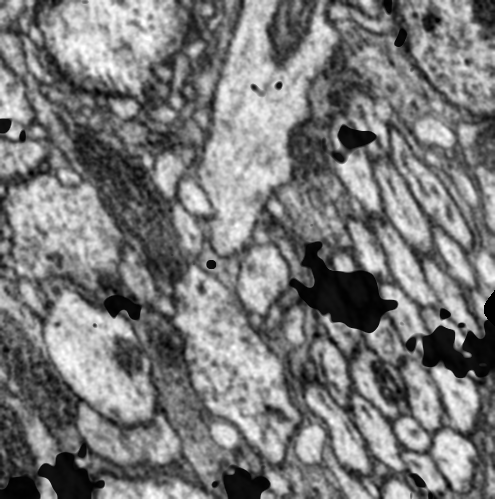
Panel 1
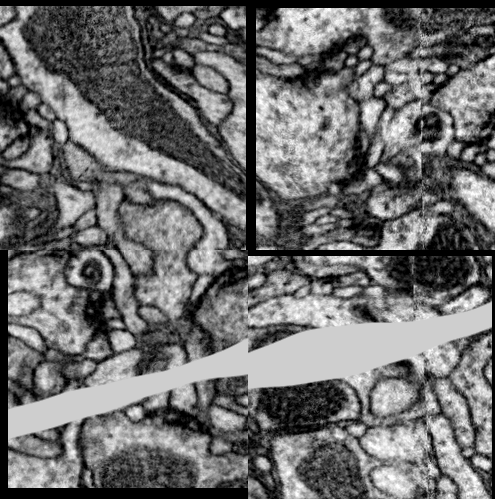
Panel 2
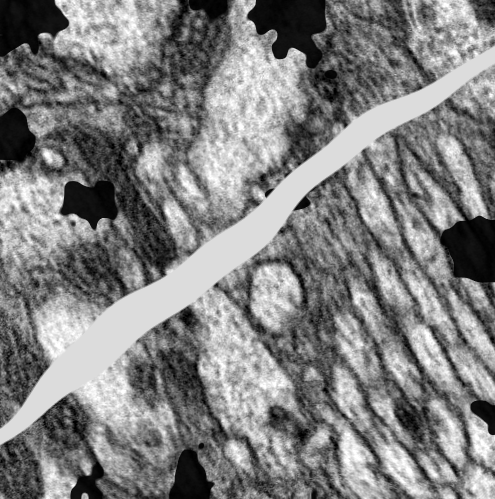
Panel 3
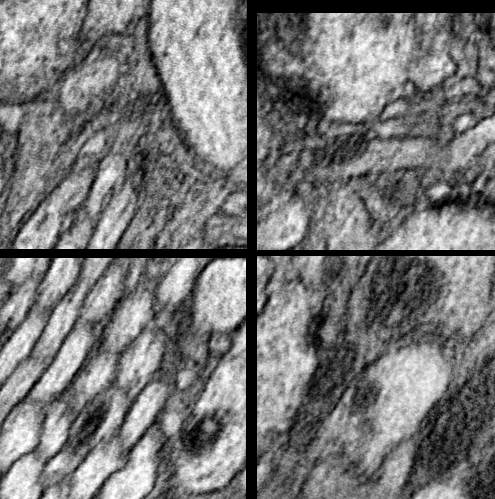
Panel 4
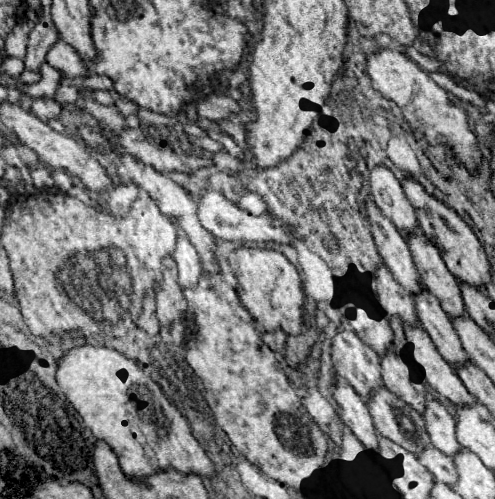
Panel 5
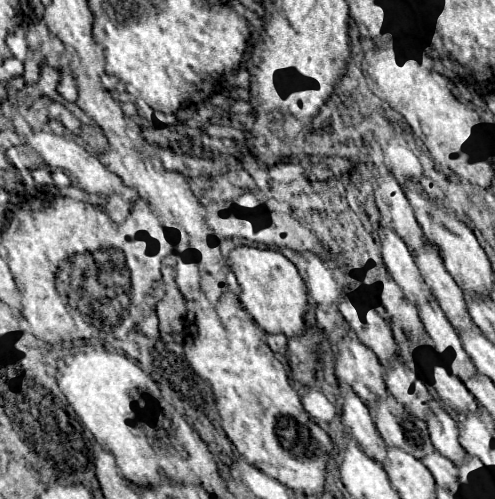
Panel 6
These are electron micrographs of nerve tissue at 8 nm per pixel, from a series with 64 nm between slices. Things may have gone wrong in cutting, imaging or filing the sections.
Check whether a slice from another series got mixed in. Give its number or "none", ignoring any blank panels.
2

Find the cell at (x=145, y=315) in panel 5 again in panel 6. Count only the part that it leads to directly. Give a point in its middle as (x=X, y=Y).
(x=149, y=326)

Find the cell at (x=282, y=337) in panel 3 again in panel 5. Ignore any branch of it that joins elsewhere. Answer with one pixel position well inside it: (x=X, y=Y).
(x=276, y=340)

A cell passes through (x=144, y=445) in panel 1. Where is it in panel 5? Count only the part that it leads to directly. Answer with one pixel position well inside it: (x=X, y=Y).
(x=168, y=493)

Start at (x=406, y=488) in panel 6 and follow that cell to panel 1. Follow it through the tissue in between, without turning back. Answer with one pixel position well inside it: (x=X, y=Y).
(x=382, y=444)

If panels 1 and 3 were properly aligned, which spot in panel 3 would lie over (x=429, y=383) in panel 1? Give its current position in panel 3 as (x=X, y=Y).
(x=449, y=409)

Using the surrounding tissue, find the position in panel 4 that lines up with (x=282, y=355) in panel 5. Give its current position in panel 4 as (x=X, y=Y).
(x=210, y=363)

